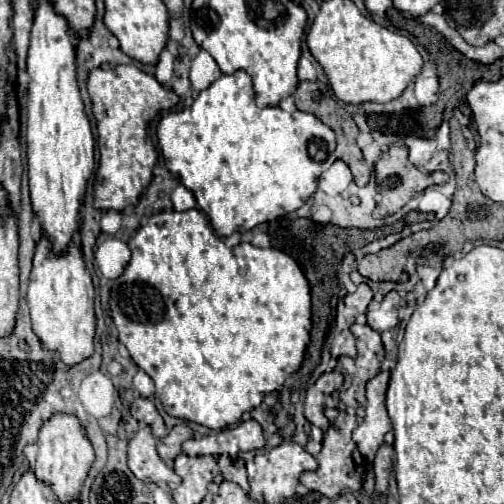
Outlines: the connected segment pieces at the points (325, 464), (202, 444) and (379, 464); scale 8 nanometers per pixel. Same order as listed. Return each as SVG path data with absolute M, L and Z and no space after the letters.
M327 408L325 416L329 418L329 430L323 436L323 448L317 456L319 468L315 472L303 472L301 484L309 490L321 492L327 498L335 498L345 488L351 488L351 490L361 488L363 474L365 473L365 458L359 454L357 444L351 438L351 432L359 426L359 418L353 414L347 414L343 410L337 410L337 408Z
M247 420L237 424L235 428L220 430L206 436L197 436L182 444L183 453L195 457L212 455L218 458L222 454L236 456L239 450L257 450L265 446L263 430L259 422Z
M383 444L377 450L377 456L373 460L373 472L375 472L375 492L377 494L387 494L387 480L393 464L393 446Z

